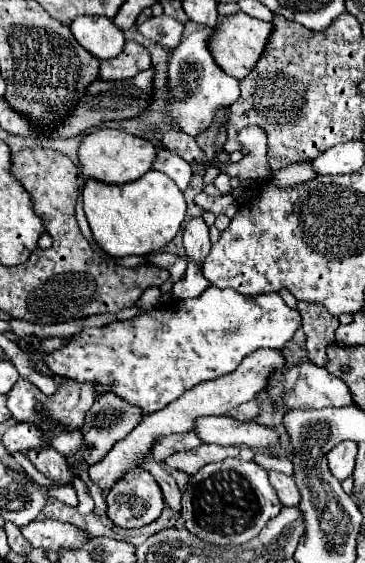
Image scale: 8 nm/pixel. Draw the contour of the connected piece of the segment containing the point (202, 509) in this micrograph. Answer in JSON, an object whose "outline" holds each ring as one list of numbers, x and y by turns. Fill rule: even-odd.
{"outline":[[237,457,225,459,219,463,209,463,207,467,201,467,187,485,187,491,183,493,183,507,181,507,181,517,185,519,187,531,197,535,199,539,213,543,213,545,241,545,251,541,253,537,259,535,259,531,265,527,269,519,273,519,281,511,279,499,275,495,275,489,269,483,267,471,259,467,257,463,245,463]]}

